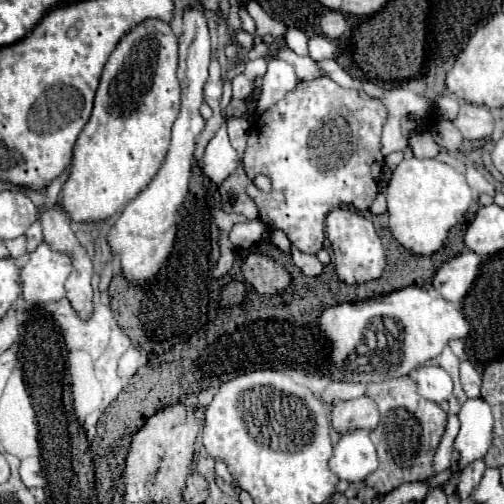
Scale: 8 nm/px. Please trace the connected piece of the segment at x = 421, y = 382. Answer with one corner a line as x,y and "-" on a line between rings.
433,365
419,367
415,371
415,379
417,379
421,397
435,401
439,405
451,397
453,383
451,383
451,377
447,375
447,371
443,371
441,367
433,367

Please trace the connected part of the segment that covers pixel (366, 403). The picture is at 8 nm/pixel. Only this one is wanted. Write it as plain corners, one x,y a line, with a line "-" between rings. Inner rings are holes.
367,395
351,401
335,401
331,417
333,417
333,427
339,433
345,433
351,427
373,431
379,423
377,405

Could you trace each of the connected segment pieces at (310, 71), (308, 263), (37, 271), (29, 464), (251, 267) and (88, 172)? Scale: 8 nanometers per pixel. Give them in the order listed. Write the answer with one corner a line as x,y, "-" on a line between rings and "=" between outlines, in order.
285,47
285,49
279,49
277,57
285,59
287,63
291,63
291,65
295,67
299,81
311,81
311,79
317,79
317,77
325,75
325,71
323,71
319,65
315,65
315,61
313,61
309,55
295,55
291,49
287,49
287,47
=
293,247
291,257
293,257
295,265
297,265
305,275
309,275
309,277
315,277
315,275
319,275
319,273
323,271
323,265
319,263
319,259
317,259
315,255
299,253
299,249
295,249
295,247
=
41,243
21,271
21,297
29,305
43,305
65,297
65,279
73,265
63,253
55,253
47,243
=
23,459
19,467
19,475
25,487
45,487
45,477
41,471
39,459
=
249,255
243,263
243,275
245,281
251,283
257,293
263,295
279,293
287,289
287,285
291,285
289,273
279,263
265,255
=
151,19
141,23
137,29
129,31
111,53
101,83
95,95
95,105
91,119
79,133
71,163
69,177
59,193
59,207
75,223
97,223
105,221
115,211
121,211
139,191
157,175
171,141
171,127
179,115
181,105
181,87
177,81
177,39
171,27
163,21

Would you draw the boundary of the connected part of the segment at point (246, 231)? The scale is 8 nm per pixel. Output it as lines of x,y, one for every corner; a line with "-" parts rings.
253,219
253,221
247,221
247,223
235,225
229,233
229,239
237,249
247,249
247,245
253,245
261,239
265,229
267,229
265,223
261,223
259,219

